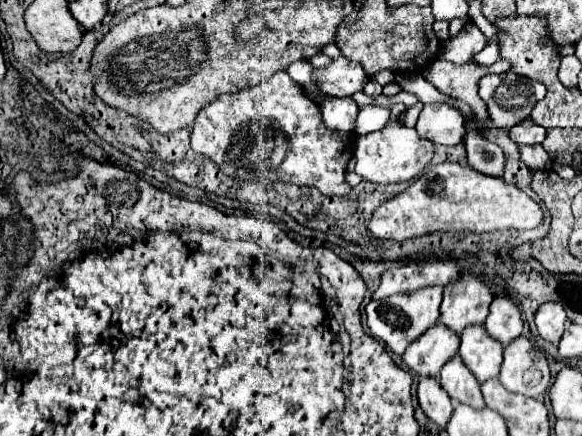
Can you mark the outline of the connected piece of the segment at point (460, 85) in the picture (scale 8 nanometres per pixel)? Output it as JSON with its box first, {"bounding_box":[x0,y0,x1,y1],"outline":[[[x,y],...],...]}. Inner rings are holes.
{"bounding_box":[424,59,510,129],"outline":[[[506,59],[494,65],[486,65],[486,67],[476,65],[476,61],[468,61],[464,65],[454,65],[450,61],[434,61],[430,71],[424,73],[424,77],[440,93],[468,103],[476,121],[480,121],[484,129],[490,129],[492,121],[488,121],[488,109],[478,95],[478,81],[480,77],[488,73],[506,73],[508,71],[510,71],[510,63]]]}

